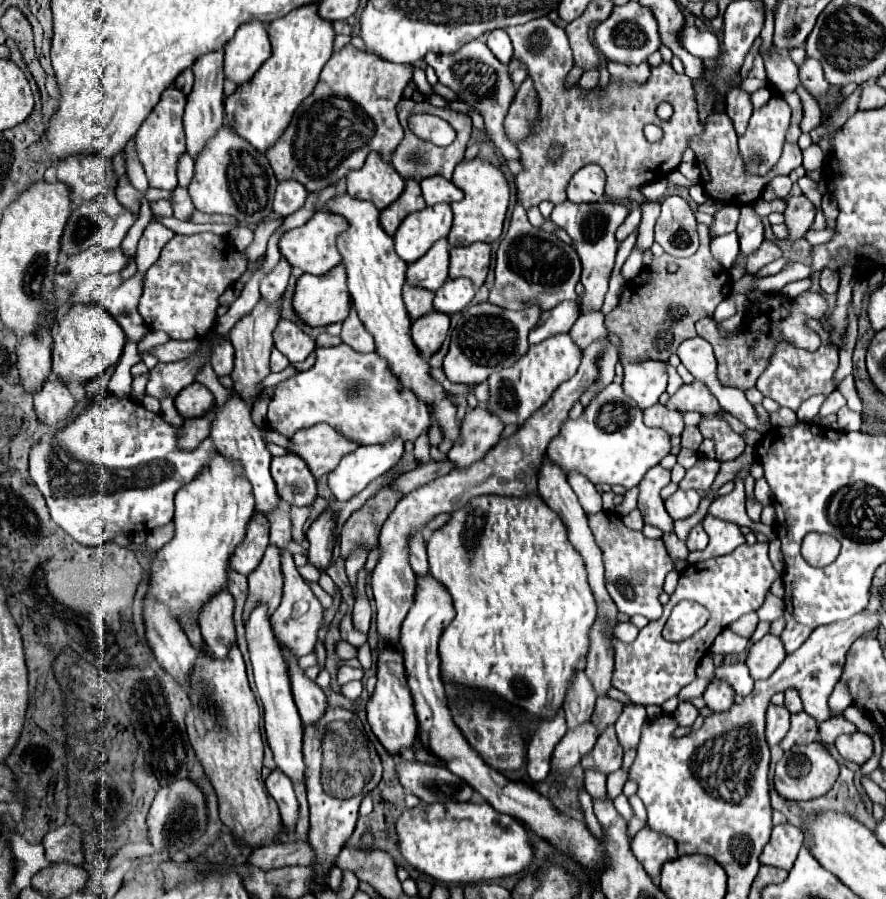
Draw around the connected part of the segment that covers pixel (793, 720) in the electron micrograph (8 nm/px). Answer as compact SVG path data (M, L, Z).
M800 711L790 717L790 731L782 739L780 747L788 751L792 745L808 745L816 741L816 735L818 735L818 723L806 711Z

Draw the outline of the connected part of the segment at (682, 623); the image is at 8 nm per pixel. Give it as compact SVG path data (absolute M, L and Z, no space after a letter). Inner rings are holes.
M682 601L672 609L670 619L664 627L664 637L668 641L682 641L706 625L708 611L694 601Z

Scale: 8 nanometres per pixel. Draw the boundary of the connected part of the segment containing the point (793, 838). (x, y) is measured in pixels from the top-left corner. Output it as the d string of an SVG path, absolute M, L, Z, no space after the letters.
M790 823L776 825L772 829L770 841L766 843L766 847L760 855L760 863L782 867L782 869L790 871L798 857L802 843L804 843L804 833L800 827L794 827Z

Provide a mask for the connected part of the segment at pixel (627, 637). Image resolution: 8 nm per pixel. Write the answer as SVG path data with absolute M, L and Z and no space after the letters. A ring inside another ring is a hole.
M622 623L622 625L618 625L616 627L618 631L616 631L616 635L618 635L618 639L622 639L624 643L632 643L634 639L636 639L636 635L638 635L638 627L636 625L632 625L632 623Z

